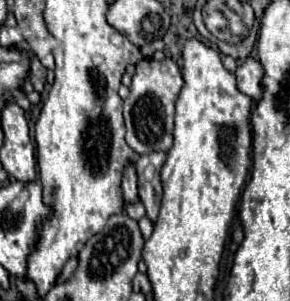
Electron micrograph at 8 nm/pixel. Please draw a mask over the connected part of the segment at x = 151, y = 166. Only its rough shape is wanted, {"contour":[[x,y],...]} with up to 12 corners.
{"contour":[[163,151],[139,155],[139,199],[151,221],[163,197]]}

